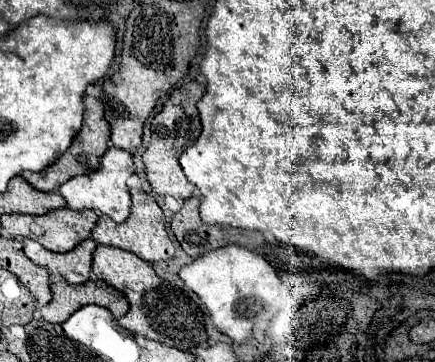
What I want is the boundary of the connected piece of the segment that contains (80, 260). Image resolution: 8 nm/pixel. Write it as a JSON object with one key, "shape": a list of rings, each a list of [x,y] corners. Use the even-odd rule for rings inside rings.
{"shape":[[[23,239],[23,251],[33,263],[49,269],[49,273],[63,275],[73,285],[81,285],[91,279],[91,259],[95,247],[97,243],[93,239],[85,239],[67,253],[51,253],[43,245]]]}

